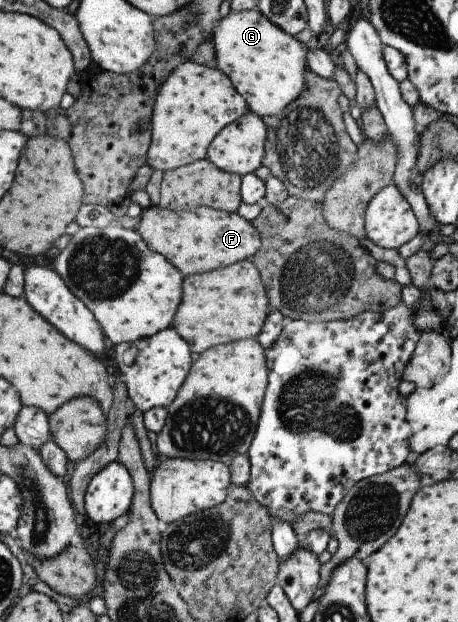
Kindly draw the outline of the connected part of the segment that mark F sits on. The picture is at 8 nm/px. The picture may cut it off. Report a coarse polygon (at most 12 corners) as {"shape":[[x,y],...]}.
{"shape":[[149,205],[147,248],[183,276],[249,259],[258,232],[236,212]]}

